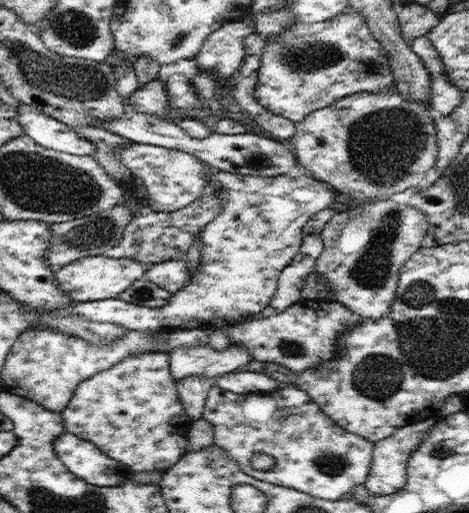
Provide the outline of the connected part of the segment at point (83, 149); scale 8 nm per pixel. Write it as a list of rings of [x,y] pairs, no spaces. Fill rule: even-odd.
[[[20,104],[18,120],[26,135],[44,148],[52,148],[76,156],[94,156],[95,144],[67,124],[44,111]]]

